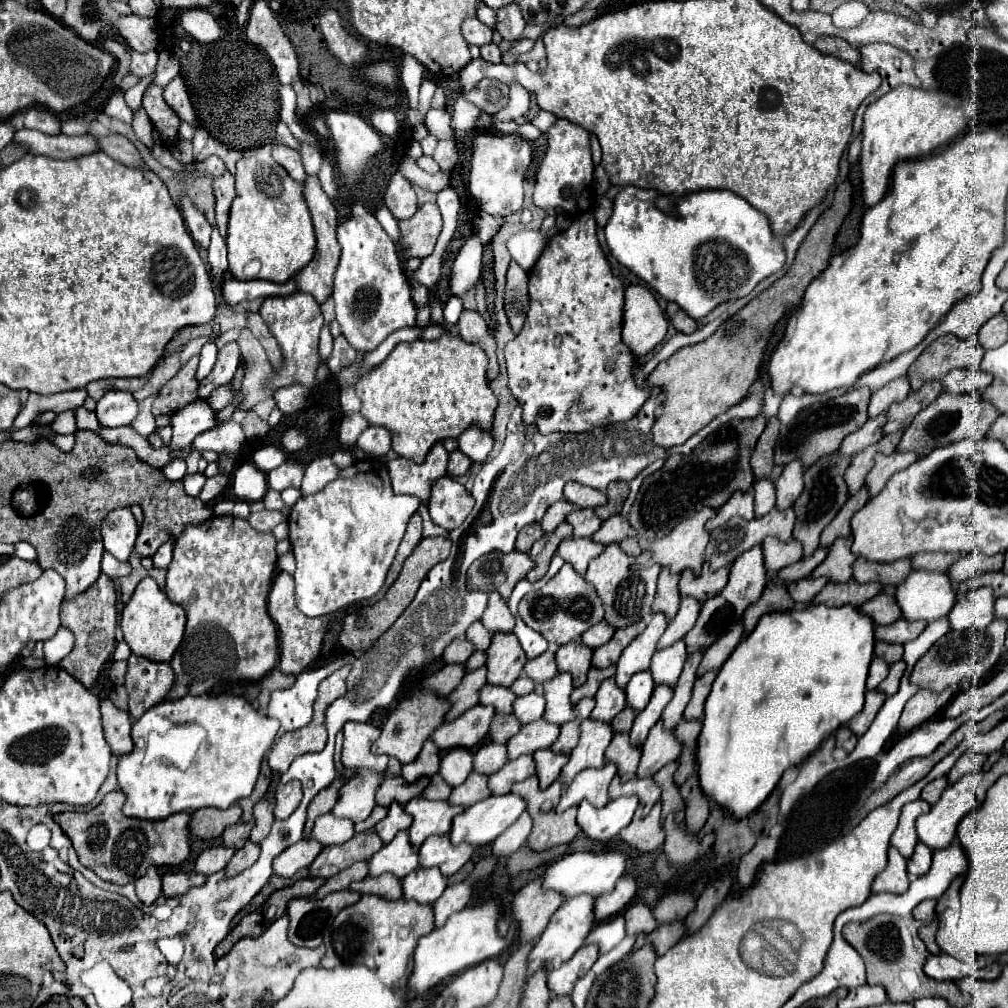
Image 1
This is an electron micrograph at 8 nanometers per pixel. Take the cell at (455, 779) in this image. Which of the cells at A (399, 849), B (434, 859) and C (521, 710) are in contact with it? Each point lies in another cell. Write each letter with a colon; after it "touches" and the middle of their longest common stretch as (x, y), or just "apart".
A: apart
B: apart
C: apart

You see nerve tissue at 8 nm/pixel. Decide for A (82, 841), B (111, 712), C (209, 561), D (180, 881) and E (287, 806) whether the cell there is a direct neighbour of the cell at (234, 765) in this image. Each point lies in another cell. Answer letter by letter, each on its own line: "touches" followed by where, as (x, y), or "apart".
A: touches (146, 820)
B: touches (132, 741)
C: touches (187, 695)
D: apart
E: apart

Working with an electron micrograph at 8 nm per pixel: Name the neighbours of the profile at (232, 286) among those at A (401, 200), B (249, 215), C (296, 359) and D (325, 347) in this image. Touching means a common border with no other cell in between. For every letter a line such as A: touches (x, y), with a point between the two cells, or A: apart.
A: apart
B: touches (263, 279)
C: touches (279, 295)
D: apart

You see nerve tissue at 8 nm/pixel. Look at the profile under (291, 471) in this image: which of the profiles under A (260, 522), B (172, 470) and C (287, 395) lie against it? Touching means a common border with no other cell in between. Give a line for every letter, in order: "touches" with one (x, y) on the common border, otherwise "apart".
A: apart
B: apart
C: apart

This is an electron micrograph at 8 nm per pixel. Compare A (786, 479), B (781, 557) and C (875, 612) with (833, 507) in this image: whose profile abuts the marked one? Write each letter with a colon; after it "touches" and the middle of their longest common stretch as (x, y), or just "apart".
A: touches (802, 488)
B: touches (801, 545)
C: apart

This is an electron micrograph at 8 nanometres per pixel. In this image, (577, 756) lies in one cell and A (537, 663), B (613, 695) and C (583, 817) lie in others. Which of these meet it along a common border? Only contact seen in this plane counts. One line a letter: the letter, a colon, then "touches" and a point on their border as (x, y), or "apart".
A: apart
B: touches (600, 719)
C: apart

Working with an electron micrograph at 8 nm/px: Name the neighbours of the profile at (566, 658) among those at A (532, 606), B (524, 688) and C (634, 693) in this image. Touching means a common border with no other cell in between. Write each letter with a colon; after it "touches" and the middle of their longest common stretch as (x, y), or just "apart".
A: touches (569, 641)
B: apart
C: apart

